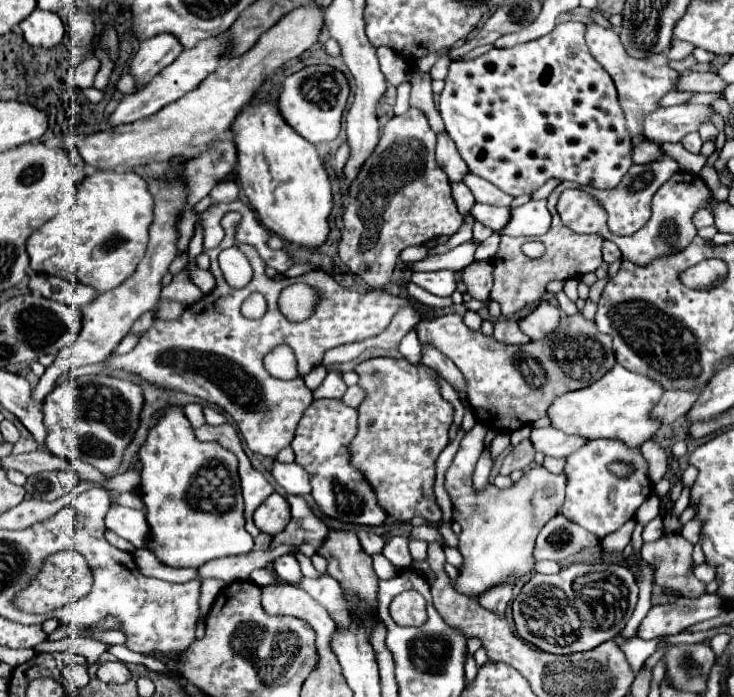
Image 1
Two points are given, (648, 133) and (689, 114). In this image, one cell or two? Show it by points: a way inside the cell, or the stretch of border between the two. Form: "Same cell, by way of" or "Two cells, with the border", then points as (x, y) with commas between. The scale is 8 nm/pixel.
Same cell, by way of (669, 115)

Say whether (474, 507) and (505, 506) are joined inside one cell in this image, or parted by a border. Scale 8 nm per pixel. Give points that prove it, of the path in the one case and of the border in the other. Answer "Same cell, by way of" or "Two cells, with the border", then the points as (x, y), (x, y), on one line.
Same cell, by way of (490, 507)

